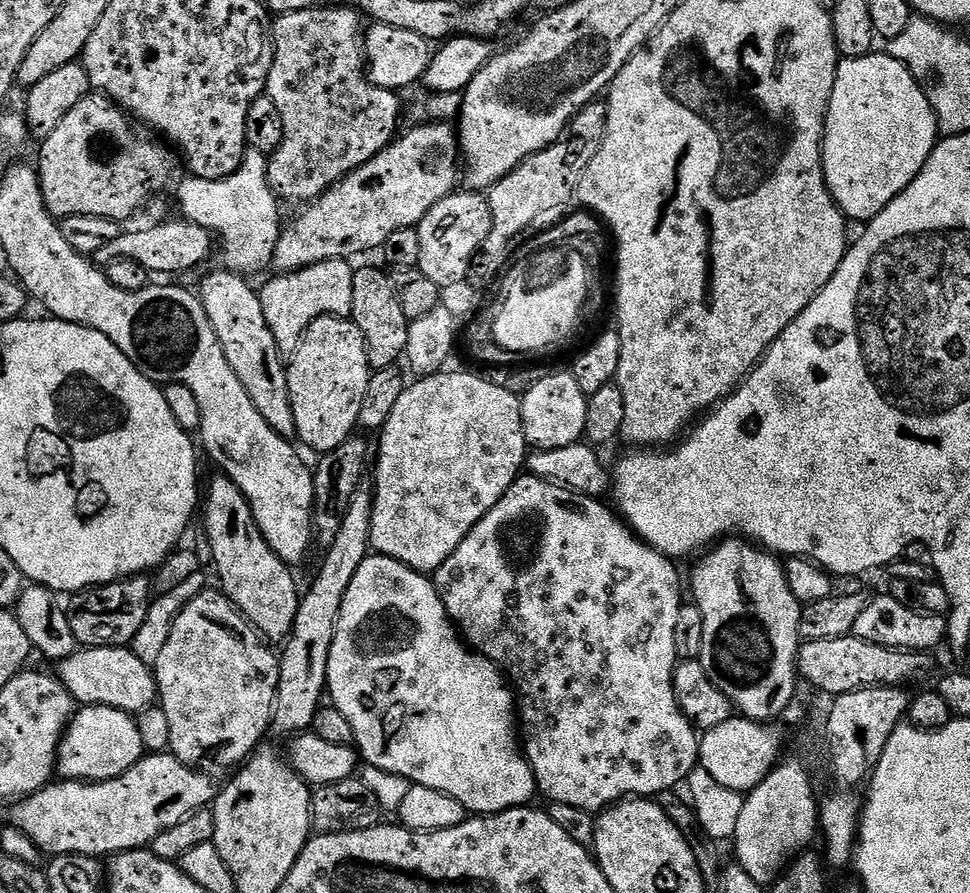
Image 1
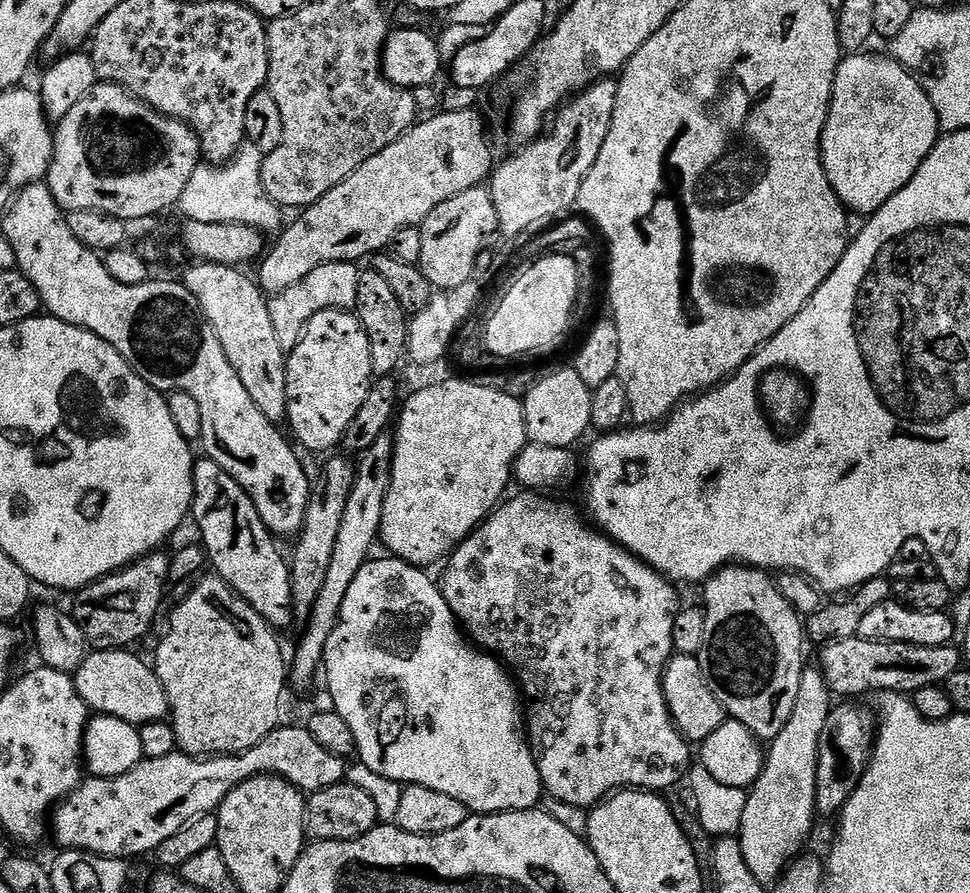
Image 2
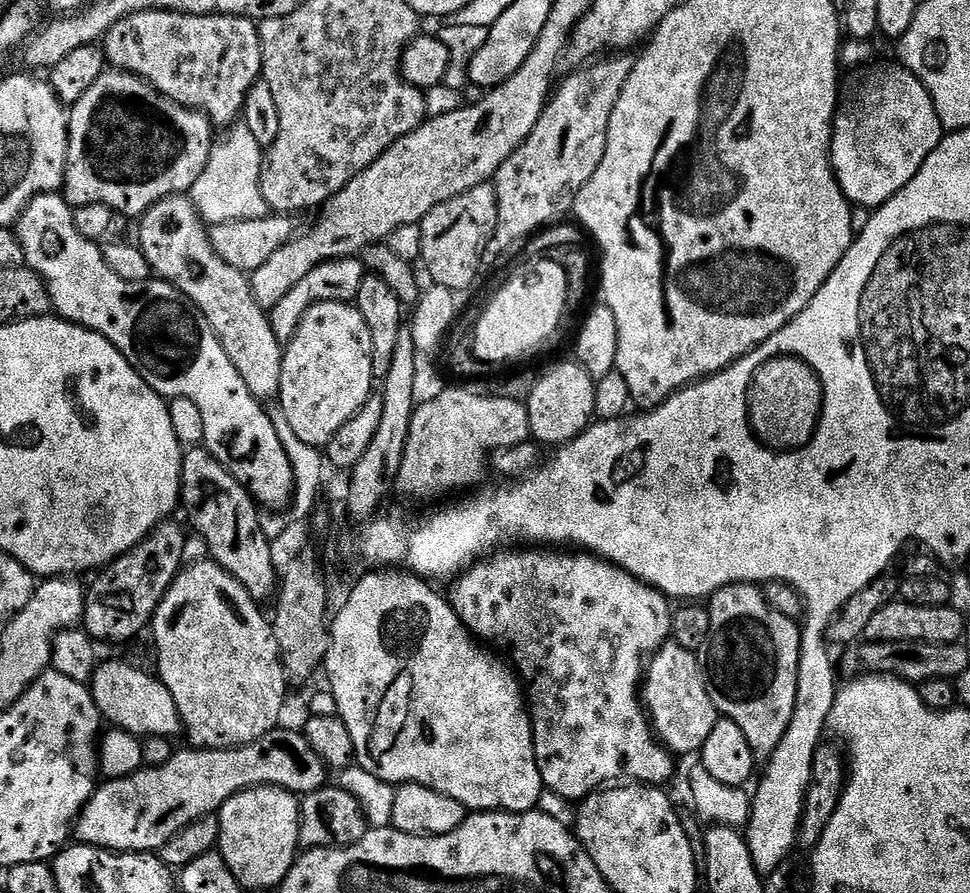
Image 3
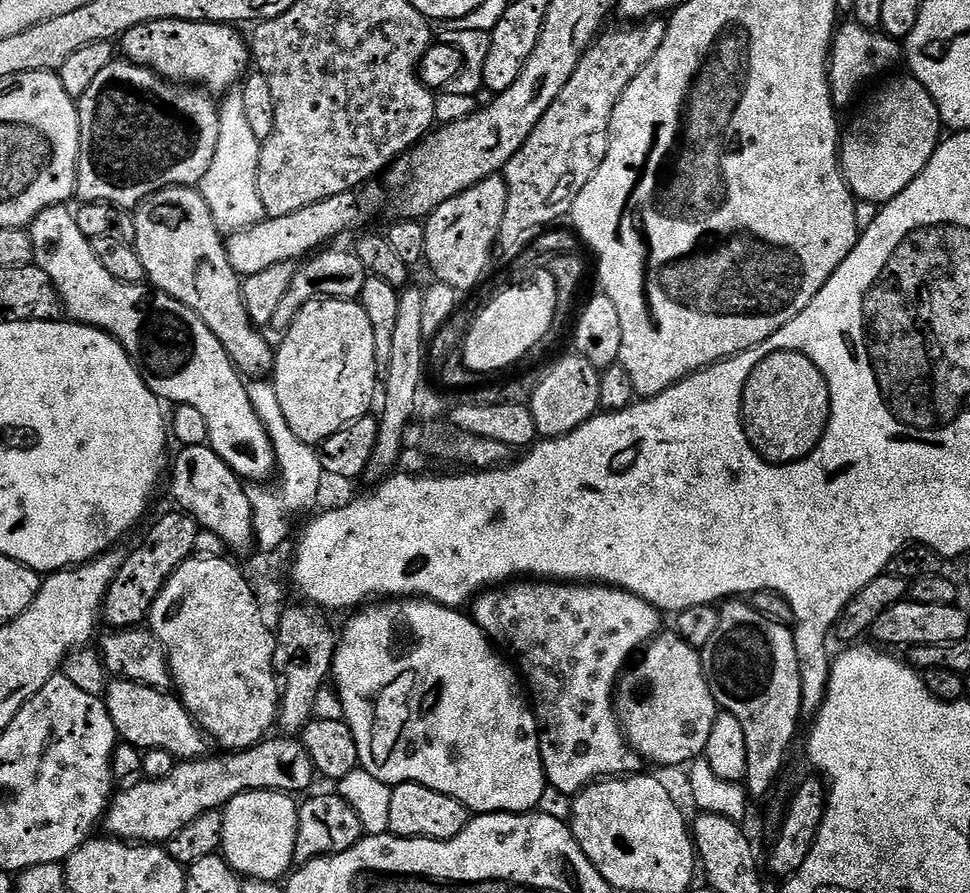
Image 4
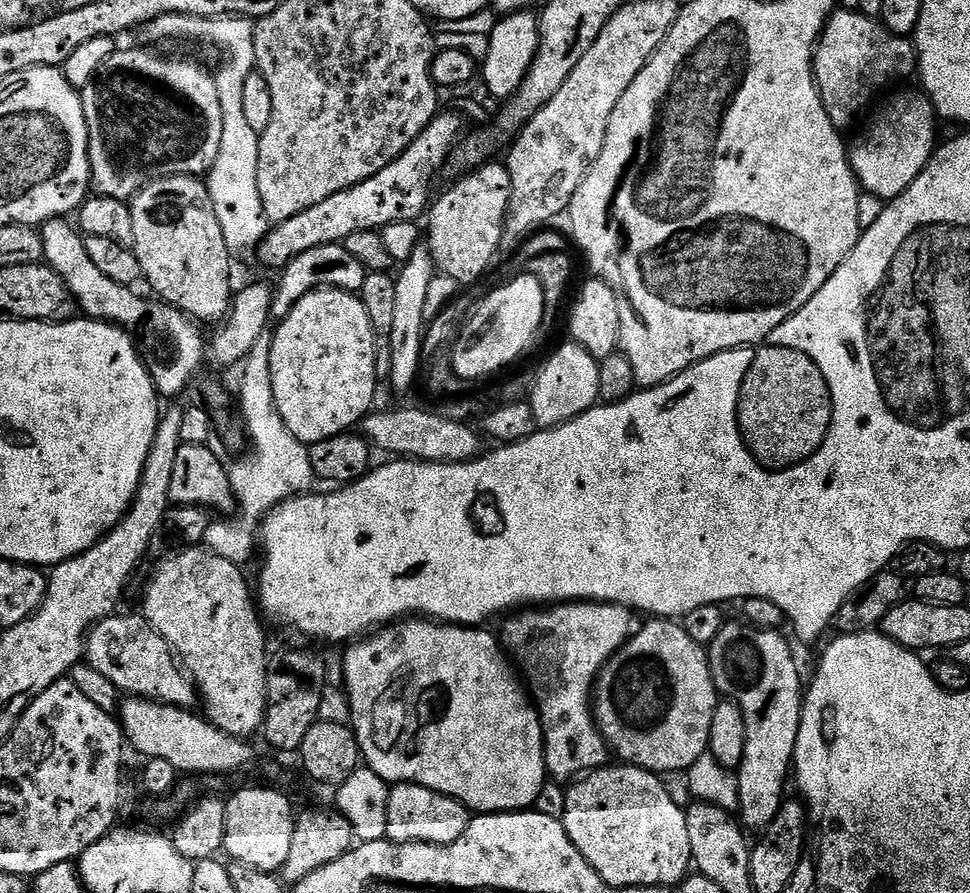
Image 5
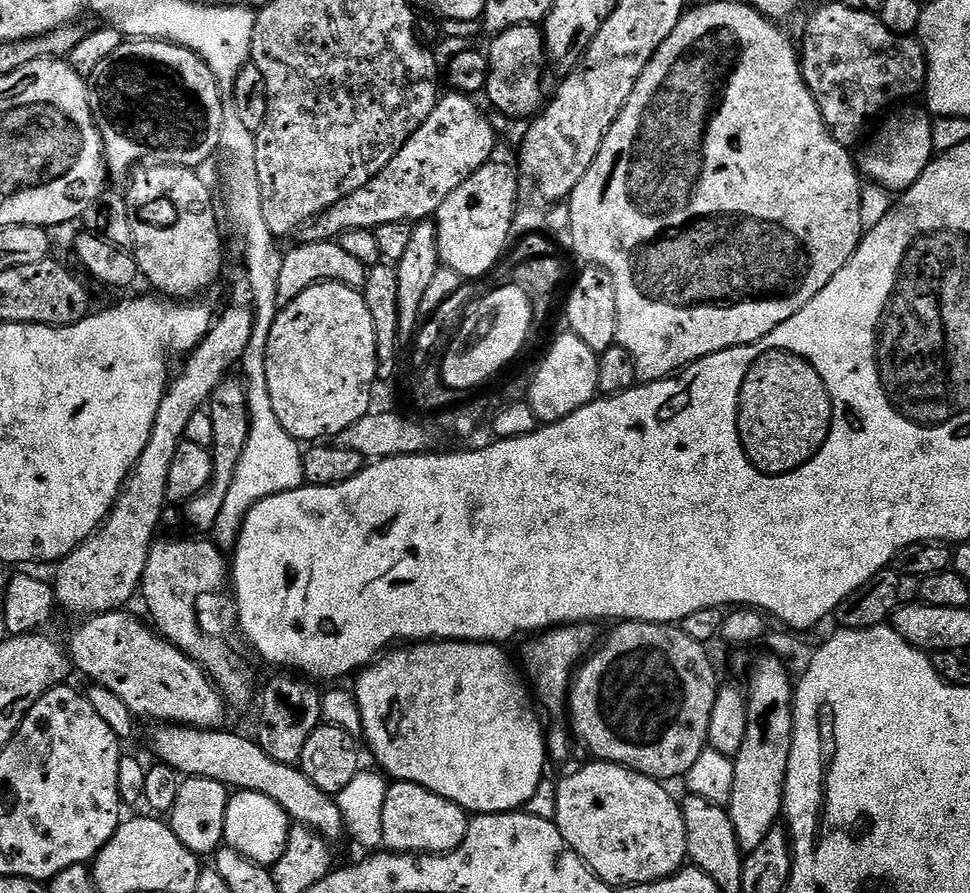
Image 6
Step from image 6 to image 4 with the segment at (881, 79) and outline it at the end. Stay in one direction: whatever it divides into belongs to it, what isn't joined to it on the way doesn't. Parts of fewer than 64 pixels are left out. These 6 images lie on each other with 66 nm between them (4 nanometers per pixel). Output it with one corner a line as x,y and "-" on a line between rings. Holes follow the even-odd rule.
855,22
841,23
834,33
832,51
828,54
828,85
833,104
840,110
850,107
863,84
890,71
899,60
901,63
901,41

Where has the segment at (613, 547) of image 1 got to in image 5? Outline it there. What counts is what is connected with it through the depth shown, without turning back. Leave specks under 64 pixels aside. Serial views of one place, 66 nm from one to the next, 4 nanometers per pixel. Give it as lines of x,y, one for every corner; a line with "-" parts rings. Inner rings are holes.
569,602
520,610
505,619
509,620
505,622
504,633
499,633
498,639
505,653
510,654
519,675
526,681
527,691
535,701
536,711
540,713
540,725
544,735
544,766
553,781
572,782
581,774
595,772
609,763
610,749
604,742
604,735
596,726
594,715
596,677
604,668
605,662
636,631
638,620
635,618
637,619
633,609
622,604

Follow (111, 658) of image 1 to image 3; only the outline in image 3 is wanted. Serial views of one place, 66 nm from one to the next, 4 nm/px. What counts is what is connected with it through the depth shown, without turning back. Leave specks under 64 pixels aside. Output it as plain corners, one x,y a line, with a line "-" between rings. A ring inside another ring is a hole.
108,660
97,667
90,681
92,697
98,706
101,717
108,720
113,729
129,732
132,736
179,737
182,732
178,706
174,706
174,698
170,690
161,682
159,675
143,672
124,660

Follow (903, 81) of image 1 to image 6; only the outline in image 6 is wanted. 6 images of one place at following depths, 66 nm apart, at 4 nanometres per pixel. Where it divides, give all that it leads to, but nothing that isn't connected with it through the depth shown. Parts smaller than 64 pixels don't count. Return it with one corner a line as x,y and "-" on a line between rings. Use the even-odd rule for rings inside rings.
927,107
903,108
896,110
901,110
901,112
893,111
883,121
885,124
876,133
873,131
867,137
863,145
864,153
858,156
859,171
871,183
888,189
892,194
902,194
907,188
914,186
914,182
918,182
926,166
934,159
934,151
932,152
932,123
934,120

